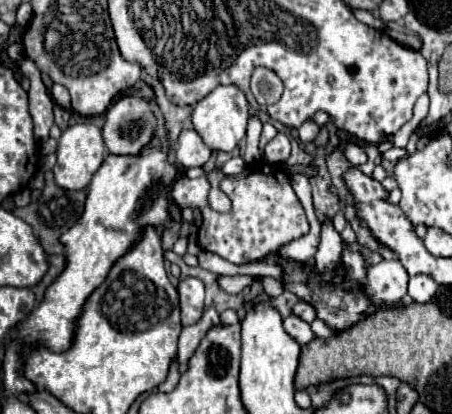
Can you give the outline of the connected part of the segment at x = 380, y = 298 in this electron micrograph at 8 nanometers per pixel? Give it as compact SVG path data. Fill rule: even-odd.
M382 260L368 268L364 290L370 290L372 304L394 304L408 294L408 272L400 260Z

